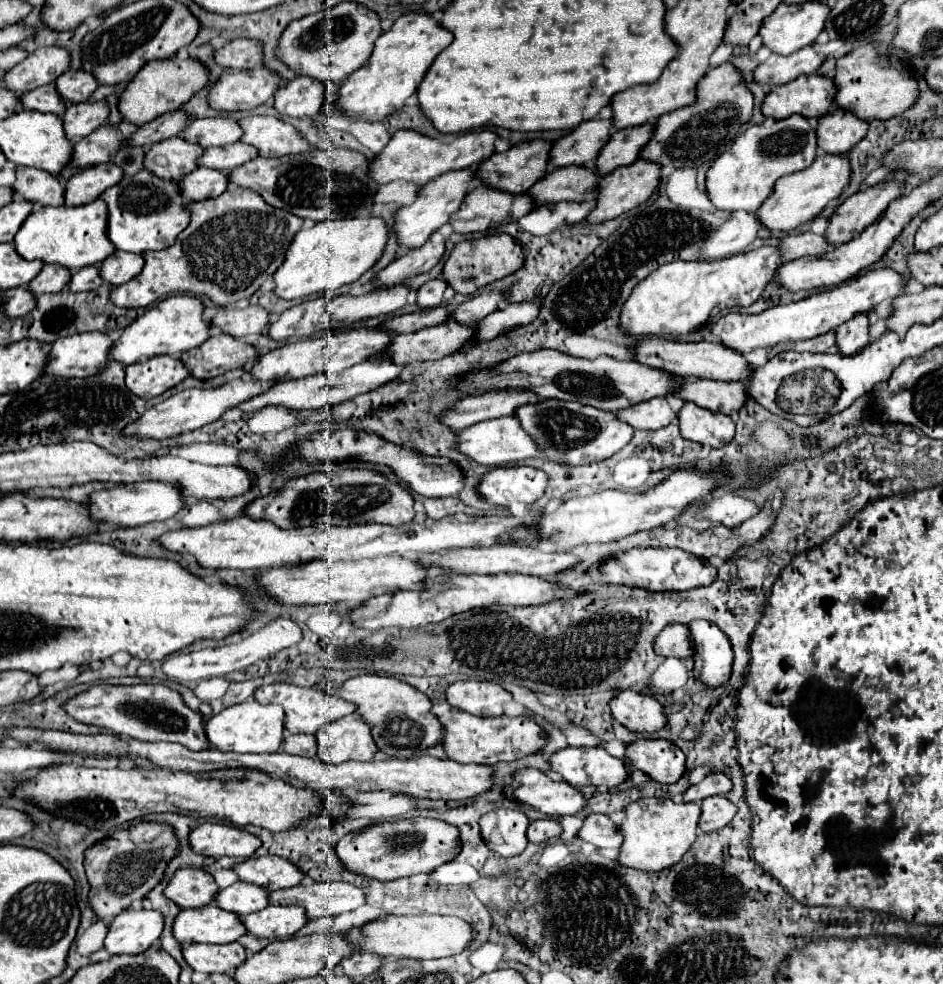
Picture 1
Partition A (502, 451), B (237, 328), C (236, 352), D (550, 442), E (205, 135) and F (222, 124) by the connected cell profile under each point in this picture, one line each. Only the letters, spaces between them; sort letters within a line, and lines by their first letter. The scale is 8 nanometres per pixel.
A
B
C
D
E F

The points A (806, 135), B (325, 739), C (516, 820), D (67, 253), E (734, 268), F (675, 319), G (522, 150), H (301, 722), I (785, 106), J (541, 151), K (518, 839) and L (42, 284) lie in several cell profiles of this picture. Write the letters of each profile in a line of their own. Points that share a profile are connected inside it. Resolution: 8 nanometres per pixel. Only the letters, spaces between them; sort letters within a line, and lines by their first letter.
A
B
C K
D
E F
G J
H
I
L

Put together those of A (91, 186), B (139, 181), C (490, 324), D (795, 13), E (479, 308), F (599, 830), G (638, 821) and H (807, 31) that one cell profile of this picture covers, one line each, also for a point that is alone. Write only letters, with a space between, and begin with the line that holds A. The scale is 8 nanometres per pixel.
A
B
C
D H
E
F
G

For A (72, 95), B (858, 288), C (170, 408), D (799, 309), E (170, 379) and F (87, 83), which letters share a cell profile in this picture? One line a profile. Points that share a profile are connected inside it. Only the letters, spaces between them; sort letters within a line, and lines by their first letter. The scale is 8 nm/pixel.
A F
B D
C
E

